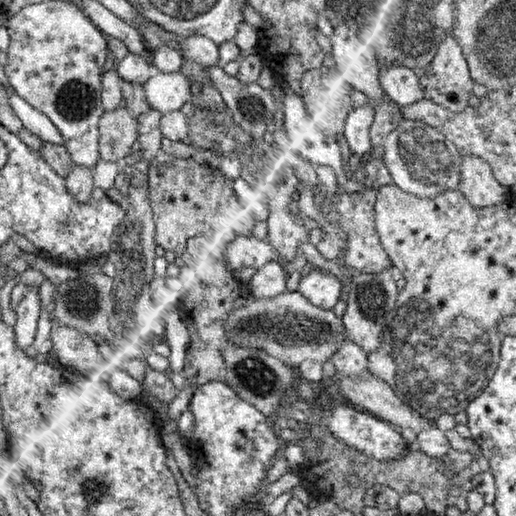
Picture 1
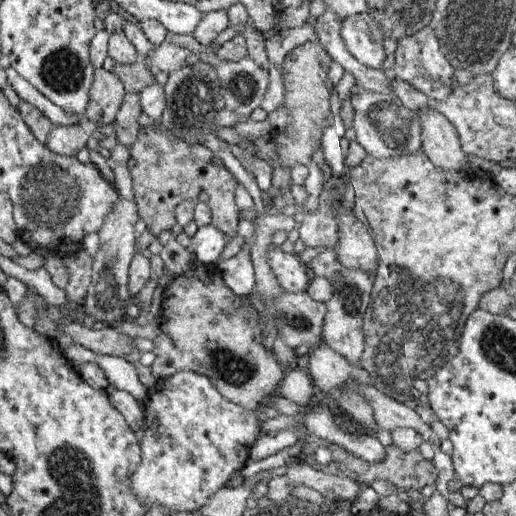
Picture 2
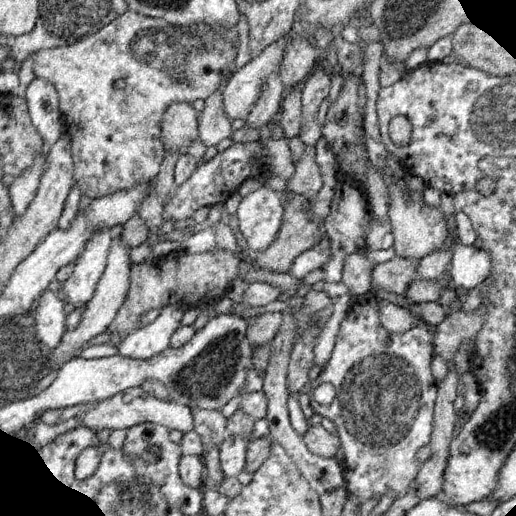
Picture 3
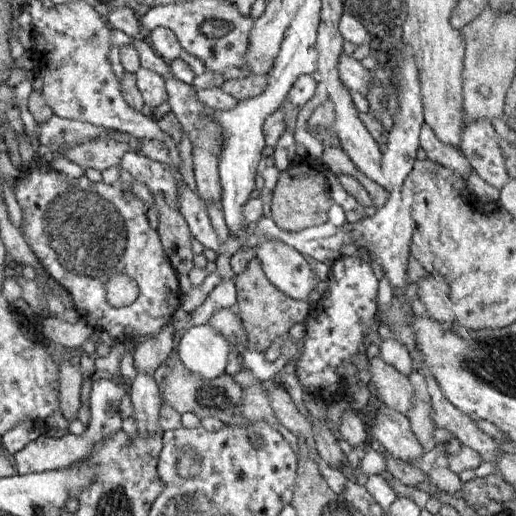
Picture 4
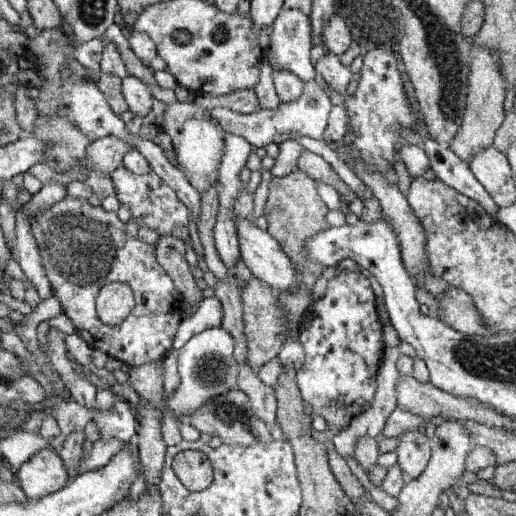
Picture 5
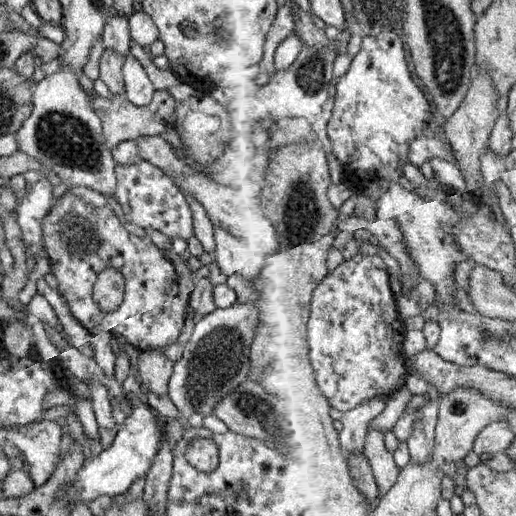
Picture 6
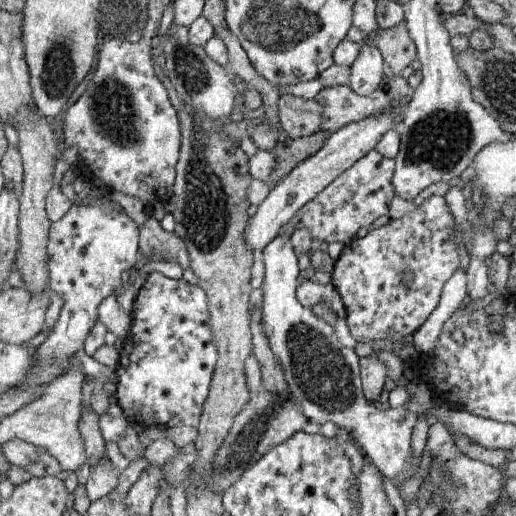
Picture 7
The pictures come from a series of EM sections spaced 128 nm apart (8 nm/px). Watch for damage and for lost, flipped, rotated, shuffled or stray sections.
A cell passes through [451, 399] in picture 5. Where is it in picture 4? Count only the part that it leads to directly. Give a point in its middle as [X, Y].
[396, 392]

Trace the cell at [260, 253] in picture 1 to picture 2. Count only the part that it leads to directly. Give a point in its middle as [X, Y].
[208, 244]

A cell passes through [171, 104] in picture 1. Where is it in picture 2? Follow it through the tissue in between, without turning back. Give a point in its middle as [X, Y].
[169, 59]

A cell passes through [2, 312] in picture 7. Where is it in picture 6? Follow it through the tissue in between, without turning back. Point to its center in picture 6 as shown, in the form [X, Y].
[492, 298]

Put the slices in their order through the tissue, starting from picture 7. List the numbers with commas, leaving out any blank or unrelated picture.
7, 6, 5, 4, 3, 2, 1

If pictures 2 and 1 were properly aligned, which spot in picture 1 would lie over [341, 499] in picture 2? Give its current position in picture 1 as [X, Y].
[375, 509]

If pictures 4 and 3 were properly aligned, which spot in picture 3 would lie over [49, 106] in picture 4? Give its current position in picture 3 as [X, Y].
[316, 513]

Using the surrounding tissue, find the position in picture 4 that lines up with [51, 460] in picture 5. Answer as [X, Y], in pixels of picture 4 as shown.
[48, 443]

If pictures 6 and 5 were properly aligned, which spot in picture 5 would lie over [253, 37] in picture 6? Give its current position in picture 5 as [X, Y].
[256, 58]

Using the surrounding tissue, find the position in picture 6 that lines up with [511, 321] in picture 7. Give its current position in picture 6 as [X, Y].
[2, 334]

